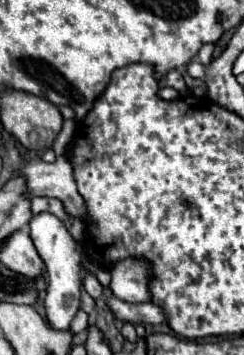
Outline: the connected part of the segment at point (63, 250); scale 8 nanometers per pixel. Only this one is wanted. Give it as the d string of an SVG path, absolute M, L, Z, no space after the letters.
M52 213L34 215L30 221L30 237L46 265L46 317L52 329L70 331L70 323L74 321L80 309L80 271L82 271L82 257L78 241L70 235L64 223L54 217Z

